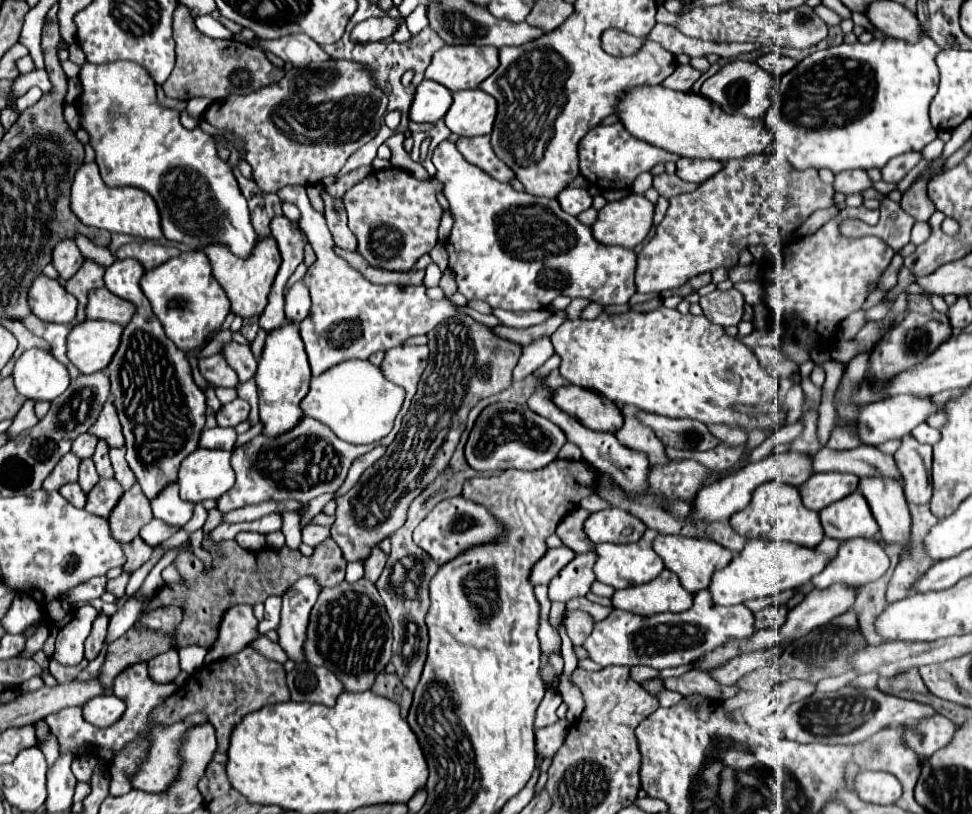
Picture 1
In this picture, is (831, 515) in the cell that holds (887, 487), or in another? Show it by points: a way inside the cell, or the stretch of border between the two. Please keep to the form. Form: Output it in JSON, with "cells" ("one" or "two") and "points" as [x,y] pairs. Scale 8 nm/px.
{"cells":"two","points":[[857,491],[860,491],[862,496],[866,498],[866,502],[868,502],[868,506],[870,506],[870,510],[878,523],[879,534]]}

